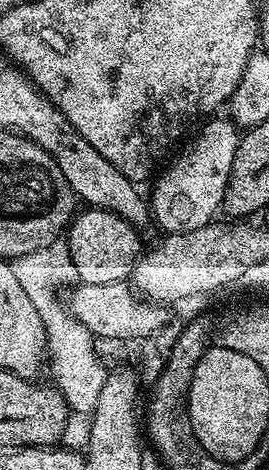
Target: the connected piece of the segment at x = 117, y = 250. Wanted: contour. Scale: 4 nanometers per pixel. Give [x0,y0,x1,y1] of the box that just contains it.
[65,208,140,286]

